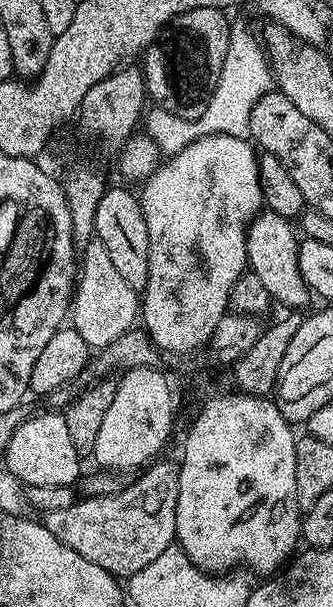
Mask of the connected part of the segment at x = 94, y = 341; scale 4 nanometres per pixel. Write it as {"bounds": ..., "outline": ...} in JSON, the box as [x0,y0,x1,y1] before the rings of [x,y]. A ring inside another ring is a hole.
{"bounds":[69,238,141,349],"outline":[[[92,238],[81,251],[81,266],[77,271],[75,293],[69,312],[69,323],[85,337],[87,346],[92,349],[108,347],[126,331],[136,326],[141,315],[141,299],[113,266],[113,261],[100,239]]]}

